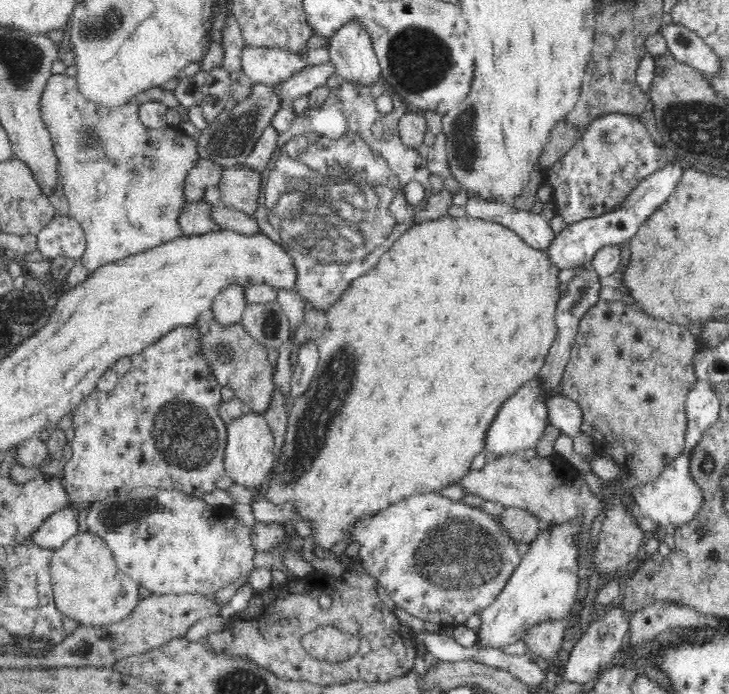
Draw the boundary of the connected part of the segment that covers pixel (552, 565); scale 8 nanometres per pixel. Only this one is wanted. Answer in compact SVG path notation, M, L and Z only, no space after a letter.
M576 514L554 526L540 526L526 554L520 556L518 566L506 580L494 602L488 604L475 624L477 642L503 650L522 640L522 634L538 622L548 618L566 618L578 588L578 553L581 552L581 536L585 531L585 516Z

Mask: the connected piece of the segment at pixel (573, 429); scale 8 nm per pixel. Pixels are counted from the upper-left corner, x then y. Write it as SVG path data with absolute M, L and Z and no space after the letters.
M554 394L544 400L544 405L548 424L570 437L580 432L582 410L576 401L562 394Z

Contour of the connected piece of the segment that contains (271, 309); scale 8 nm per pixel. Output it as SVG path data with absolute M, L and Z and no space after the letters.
M277 300L247 303L241 323L248 335L266 349L279 348L292 336L289 318Z

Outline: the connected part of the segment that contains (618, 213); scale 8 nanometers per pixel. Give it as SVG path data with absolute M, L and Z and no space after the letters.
M677 162L668 163L662 170L642 179L628 197L623 199L614 209L594 218L584 218L582 221L566 226L560 234L555 236L546 251L560 269L574 269L588 264L596 252L603 246L628 242L638 228L668 199L673 188L682 176L683 168Z

